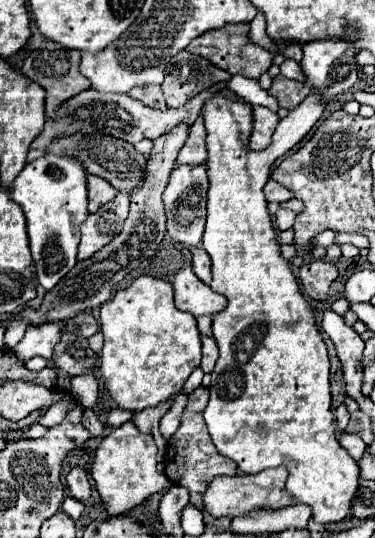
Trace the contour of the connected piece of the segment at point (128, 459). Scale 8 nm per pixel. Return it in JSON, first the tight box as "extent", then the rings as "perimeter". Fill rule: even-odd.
{"extent":[91,421,171,515],"perimeter":[[[133,421],[115,427],[115,431],[101,439],[95,451],[91,475],[109,515],[127,513],[137,507],[137,503],[143,503],[149,495],[167,491],[171,487],[171,481],[157,471],[157,445],[153,435],[141,433]]]}

